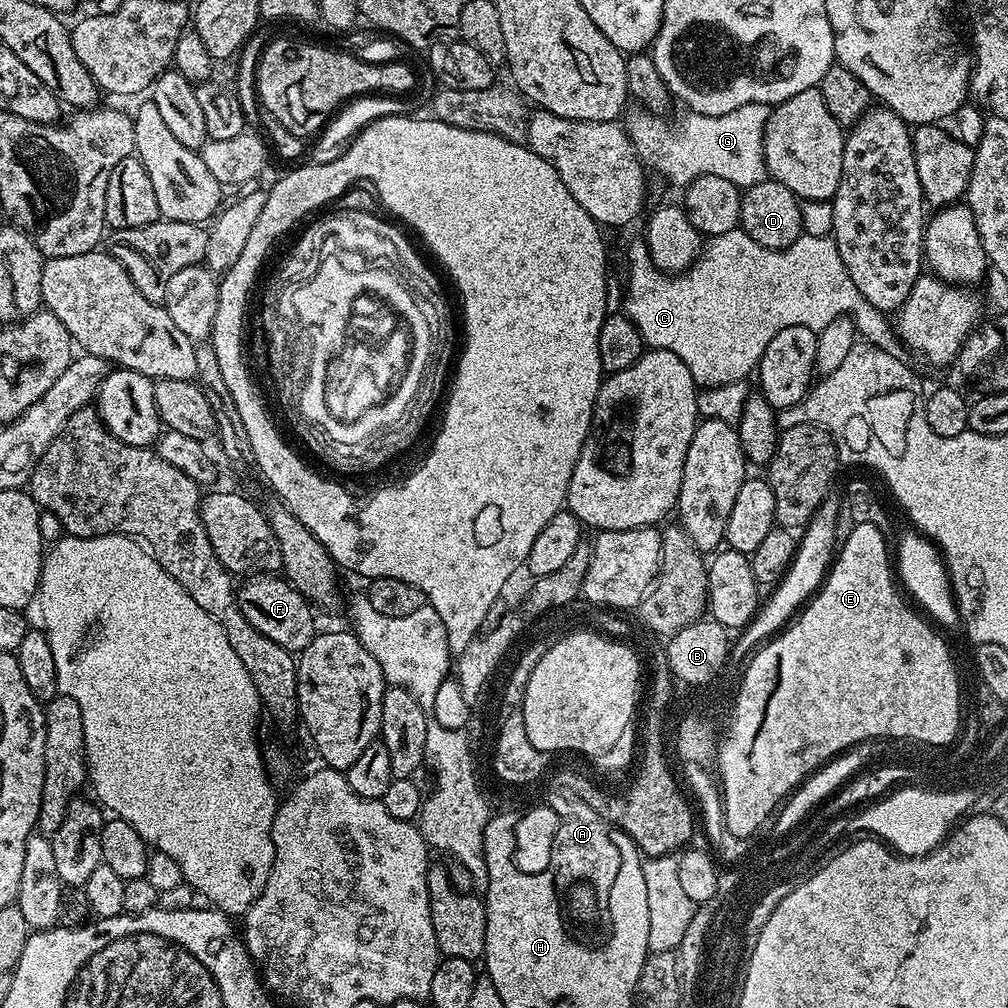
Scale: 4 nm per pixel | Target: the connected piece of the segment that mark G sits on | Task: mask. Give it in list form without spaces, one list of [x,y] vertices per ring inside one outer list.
[[[747,104],[738,106],[730,114],[721,116],[693,115],[692,128],[684,128],[676,136],[676,144],[648,144],[649,113],[639,110],[626,120],[629,136],[636,147],[636,154],[645,165],[656,164],[656,168],[672,184],[687,186],[694,178],[714,174],[741,186],[769,179],[764,161],[764,131],[768,121],[769,105]]]

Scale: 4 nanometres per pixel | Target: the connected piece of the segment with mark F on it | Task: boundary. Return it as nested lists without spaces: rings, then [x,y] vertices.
[[[258,572],[245,580],[248,581],[244,585],[239,585],[236,601],[254,630],[262,630],[270,642],[278,642],[278,646],[293,654],[298,654],[318,635],[313,605],[283,575]]]

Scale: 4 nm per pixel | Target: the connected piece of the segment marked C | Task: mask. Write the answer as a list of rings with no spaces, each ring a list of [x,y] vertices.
[[[735,228],[711,237],[701,247],[694,263],[675,274],[662,272],[652,264],[643,239],[636,238],[628,248],[628,289],[624,292],[623,311],[634,322],[638,334],[642,334],[645,345],[678,354],[701,389],[747,381],[748,375],[759,369],[762,354],[779,331],[789,326],[820,331],[834,318],[854,311],[861,302],[860,291],[842,262],[836,241],[829,235],[804,232],[790,246],[772,249],[758,246],[743,228]]]

